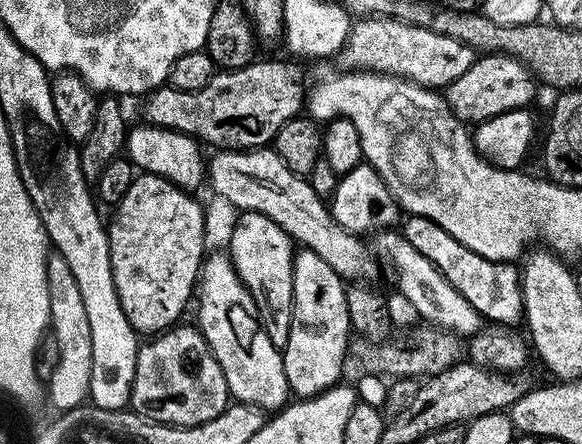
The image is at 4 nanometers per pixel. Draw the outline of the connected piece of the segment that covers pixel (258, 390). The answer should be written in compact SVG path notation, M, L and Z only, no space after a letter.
M215 251L205 257L199 273L196 304L197 300L197 327L222 368L229 395L237 403L249 404L252 408L281 409L291 395L281 351L272 346L272 338L264 334L256 302L236 274L227 253Z

